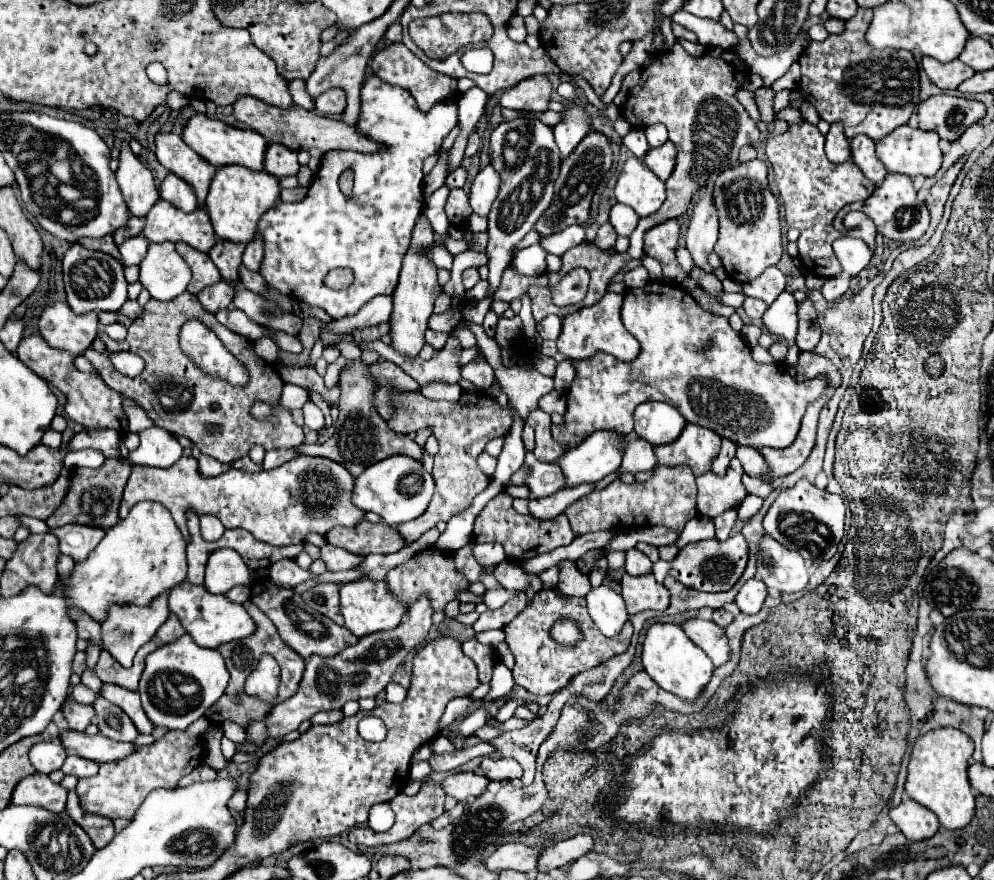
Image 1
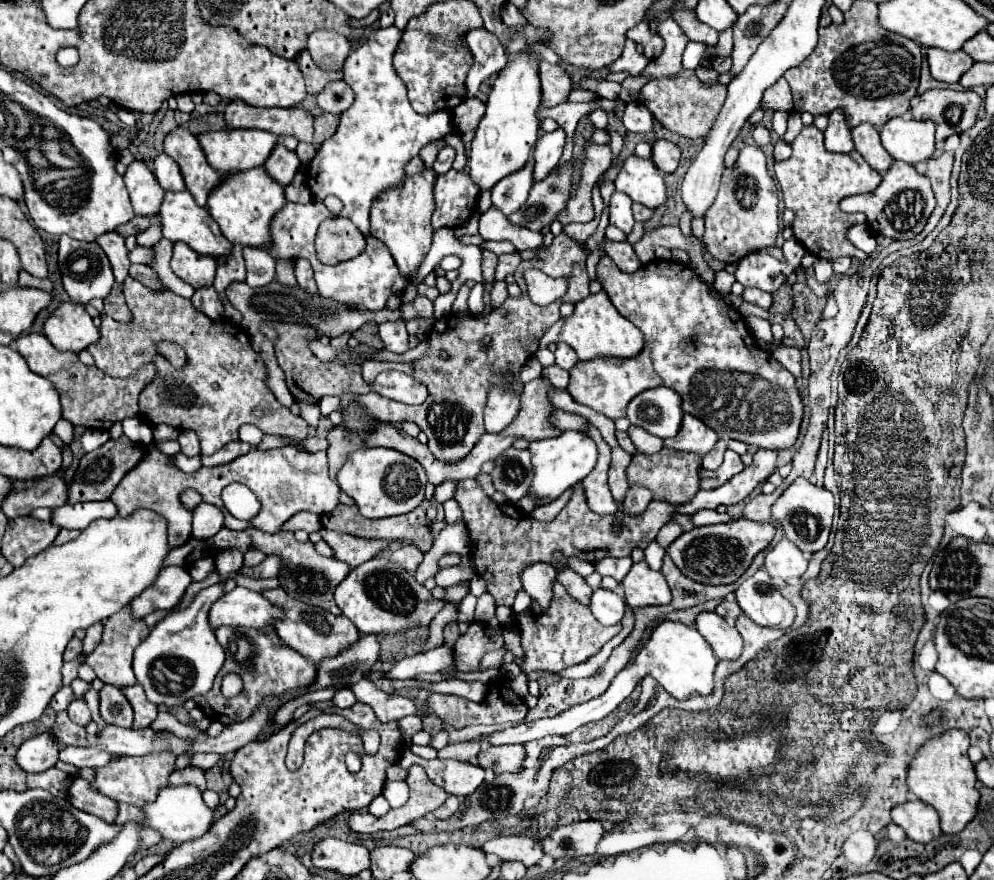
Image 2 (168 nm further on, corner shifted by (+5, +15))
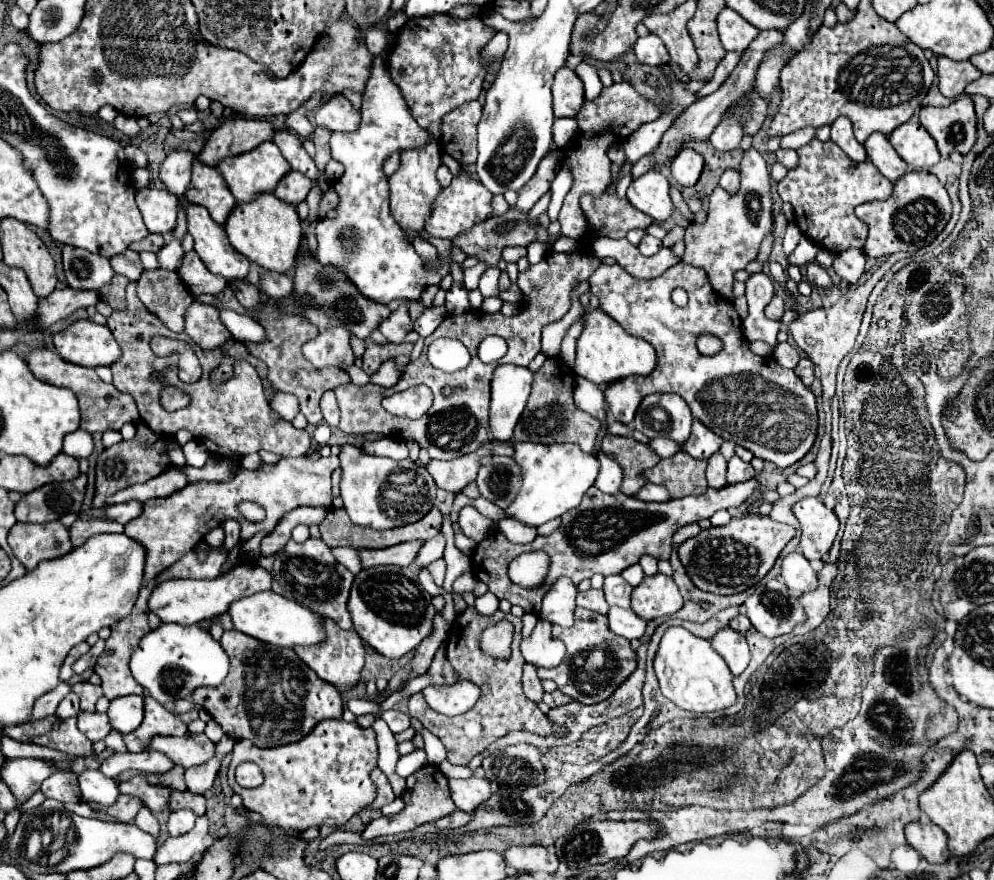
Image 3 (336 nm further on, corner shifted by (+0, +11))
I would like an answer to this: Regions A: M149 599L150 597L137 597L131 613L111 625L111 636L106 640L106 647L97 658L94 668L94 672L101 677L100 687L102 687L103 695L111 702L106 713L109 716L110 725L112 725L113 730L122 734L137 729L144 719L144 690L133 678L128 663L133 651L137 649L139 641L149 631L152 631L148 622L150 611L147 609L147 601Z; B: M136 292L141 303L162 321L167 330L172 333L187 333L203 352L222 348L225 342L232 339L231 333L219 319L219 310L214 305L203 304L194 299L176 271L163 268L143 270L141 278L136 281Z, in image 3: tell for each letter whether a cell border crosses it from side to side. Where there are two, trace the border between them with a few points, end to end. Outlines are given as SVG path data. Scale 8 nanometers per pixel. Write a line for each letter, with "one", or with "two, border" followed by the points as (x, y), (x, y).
A: two, border (143, 696), (127, 694), (109, 701)
B: two, border (195, 299), (183, 313), (184, 331)

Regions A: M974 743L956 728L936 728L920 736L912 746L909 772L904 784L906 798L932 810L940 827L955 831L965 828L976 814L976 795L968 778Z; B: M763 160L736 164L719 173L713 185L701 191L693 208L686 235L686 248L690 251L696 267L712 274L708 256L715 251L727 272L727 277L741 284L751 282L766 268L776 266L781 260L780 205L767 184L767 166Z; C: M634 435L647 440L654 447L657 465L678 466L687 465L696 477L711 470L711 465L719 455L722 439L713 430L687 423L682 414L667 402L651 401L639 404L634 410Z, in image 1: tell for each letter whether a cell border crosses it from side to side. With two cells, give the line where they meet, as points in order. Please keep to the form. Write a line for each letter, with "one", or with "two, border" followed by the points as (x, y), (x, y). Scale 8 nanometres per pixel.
A: one
B: two, border (713, 185), (712, 196), (718, 219), (717, 239), (713, 246), (714, 250)
C: two, border (688, 423), (673, 441), (654, 447)

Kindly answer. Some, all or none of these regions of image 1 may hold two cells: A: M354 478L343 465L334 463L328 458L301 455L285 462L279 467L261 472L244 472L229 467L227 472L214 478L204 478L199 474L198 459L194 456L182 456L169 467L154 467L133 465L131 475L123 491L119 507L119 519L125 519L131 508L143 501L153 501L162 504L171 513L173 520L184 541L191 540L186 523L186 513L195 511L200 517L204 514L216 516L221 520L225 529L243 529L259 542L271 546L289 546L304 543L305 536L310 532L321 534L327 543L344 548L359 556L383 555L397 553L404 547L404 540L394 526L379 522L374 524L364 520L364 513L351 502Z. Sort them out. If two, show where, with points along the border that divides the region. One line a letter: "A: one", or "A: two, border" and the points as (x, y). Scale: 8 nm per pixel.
A: two, border (363, 518), (353, 526), (335, 525), (323, 536)

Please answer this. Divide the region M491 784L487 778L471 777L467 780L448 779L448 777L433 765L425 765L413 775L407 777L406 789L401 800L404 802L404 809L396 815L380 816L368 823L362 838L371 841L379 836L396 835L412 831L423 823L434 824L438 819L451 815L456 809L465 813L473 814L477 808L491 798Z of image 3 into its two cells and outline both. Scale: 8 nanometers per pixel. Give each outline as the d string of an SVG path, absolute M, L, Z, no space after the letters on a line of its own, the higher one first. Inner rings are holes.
M425 765L413 775L407 777L406 789L403 792L401 800L404 802L404 809L396 815L380 816L368 823L365 831L362 832L362 838L371 841L379 836L396 835L412 831L423 823L434 824L438 819L447 817L456 811L455 803L451 798L448 787L448 777L433 765Z
M473 776L467 780L448 779L448 787L456 809L469 814L473 814L492 795L487 778Z

